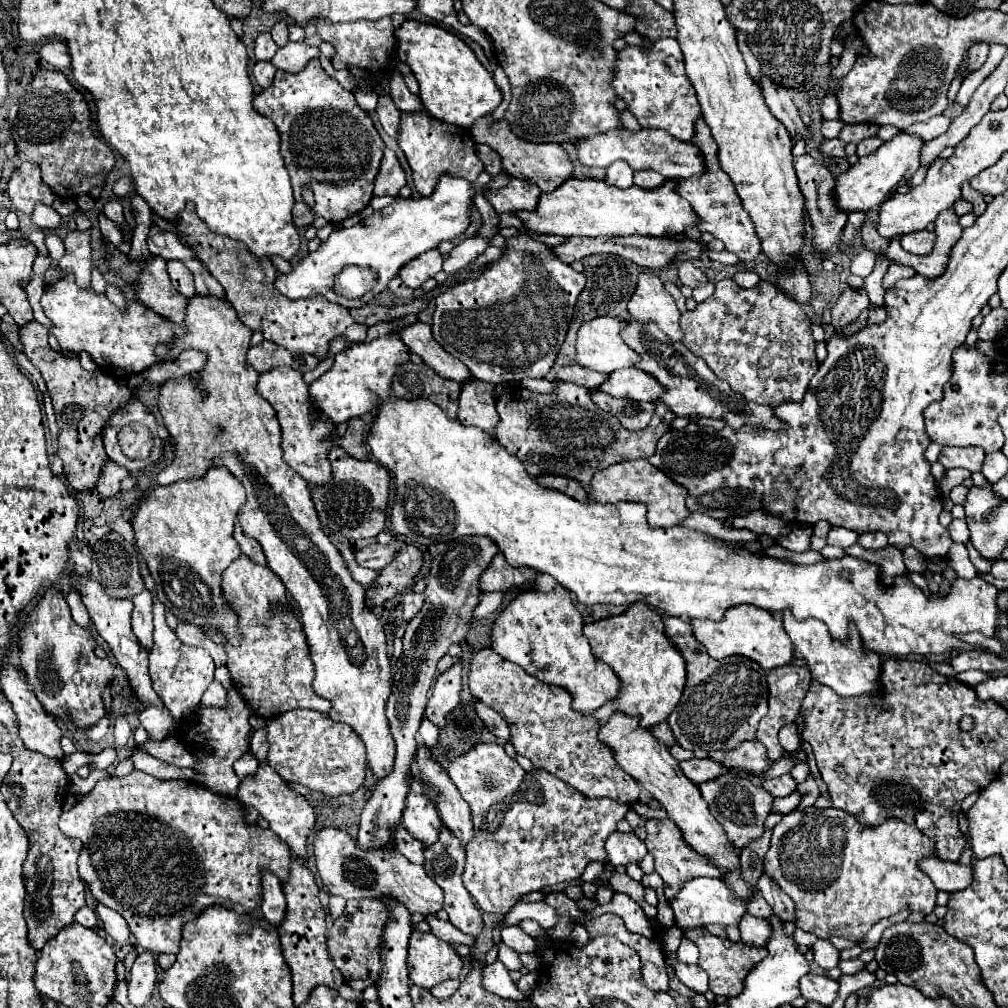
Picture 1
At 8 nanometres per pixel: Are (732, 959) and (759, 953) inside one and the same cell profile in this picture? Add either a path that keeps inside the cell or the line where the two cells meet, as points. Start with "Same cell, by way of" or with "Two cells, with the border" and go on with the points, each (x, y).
Same cell, by way of (746, 955)

